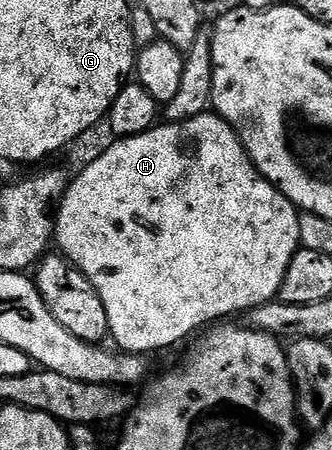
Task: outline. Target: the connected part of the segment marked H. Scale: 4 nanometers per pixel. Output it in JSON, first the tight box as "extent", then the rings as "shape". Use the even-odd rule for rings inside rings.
{"extent":[53,111,300,355],"shape":[[[213,111],[196,115],[196,119],[172,121],[155,124],[153,129],[144,131],[135,137],[124,137],[113,142],[95,161],[90,161],[78,173],[78,178],[66,186],[66,193],[58,205],[54,219],[53,244],[58,245],[57,252],[81,271],[90,285],[100,295],[104,311],[108,311],[110,337],[123,353],[141,353],[151,355],[157,349],[170,349],[181,343],[185,337],[193,338],[199,331],[205,330],[211,323],[230,319],[233,313],[245,314],[257,305],[267,305],[277,298],[288,263],[292,255],[300,248],[299,210],[272,184],[252,163],[248,151],[236,131],[225,119]]]}

